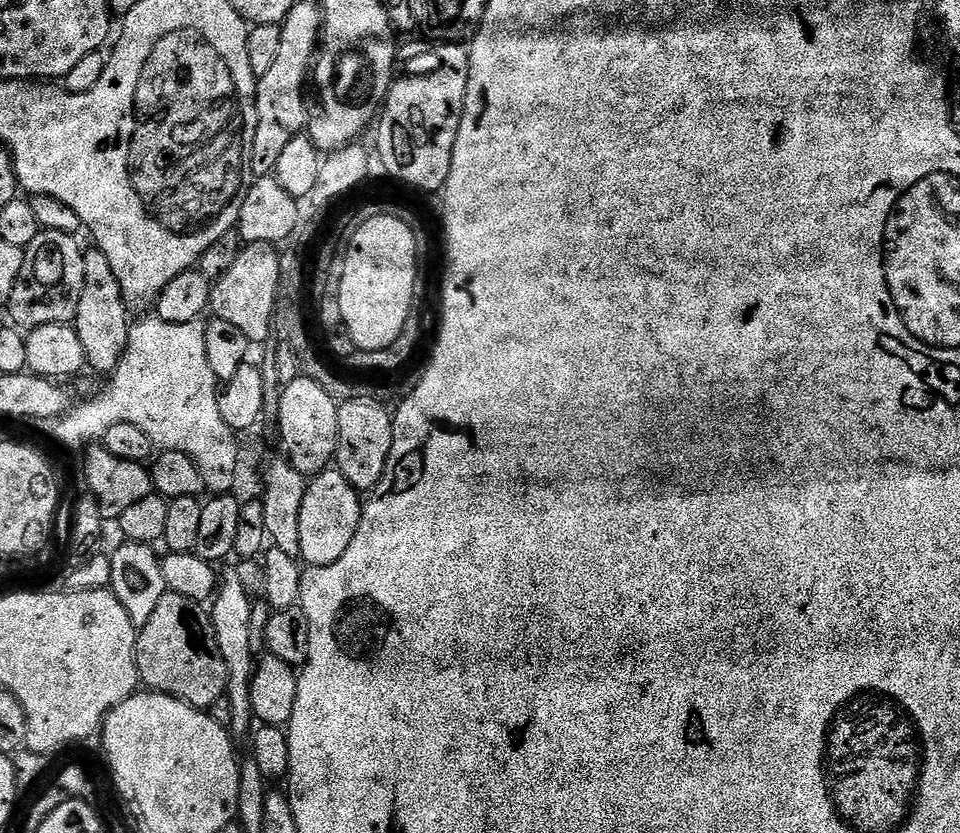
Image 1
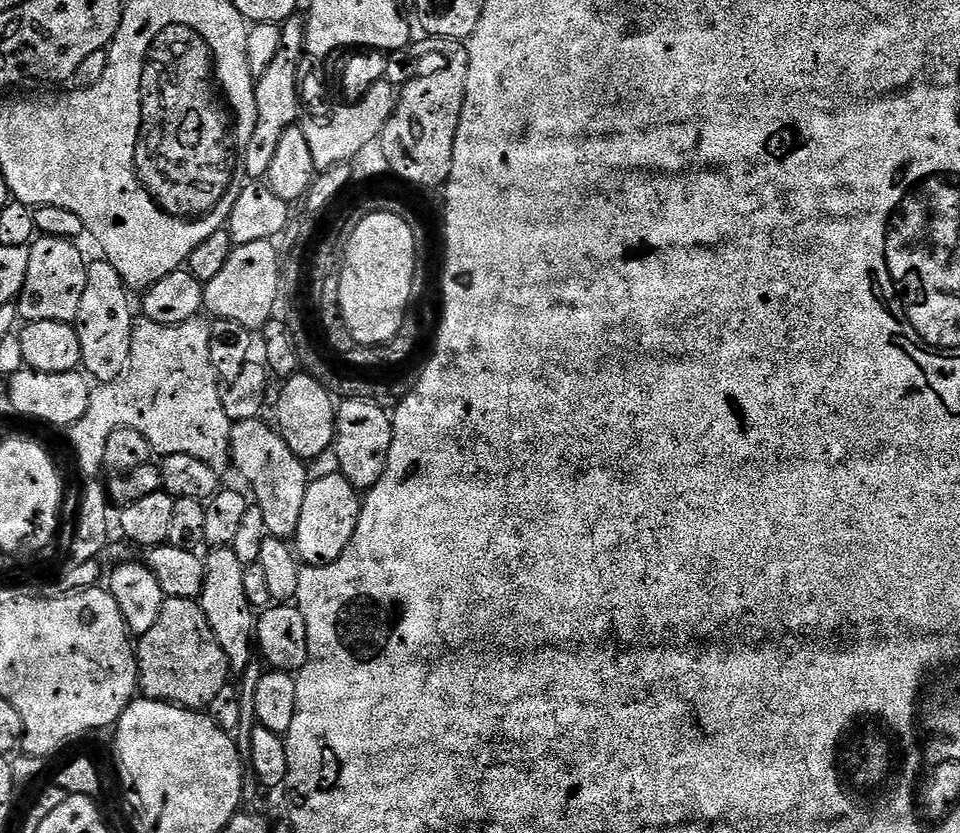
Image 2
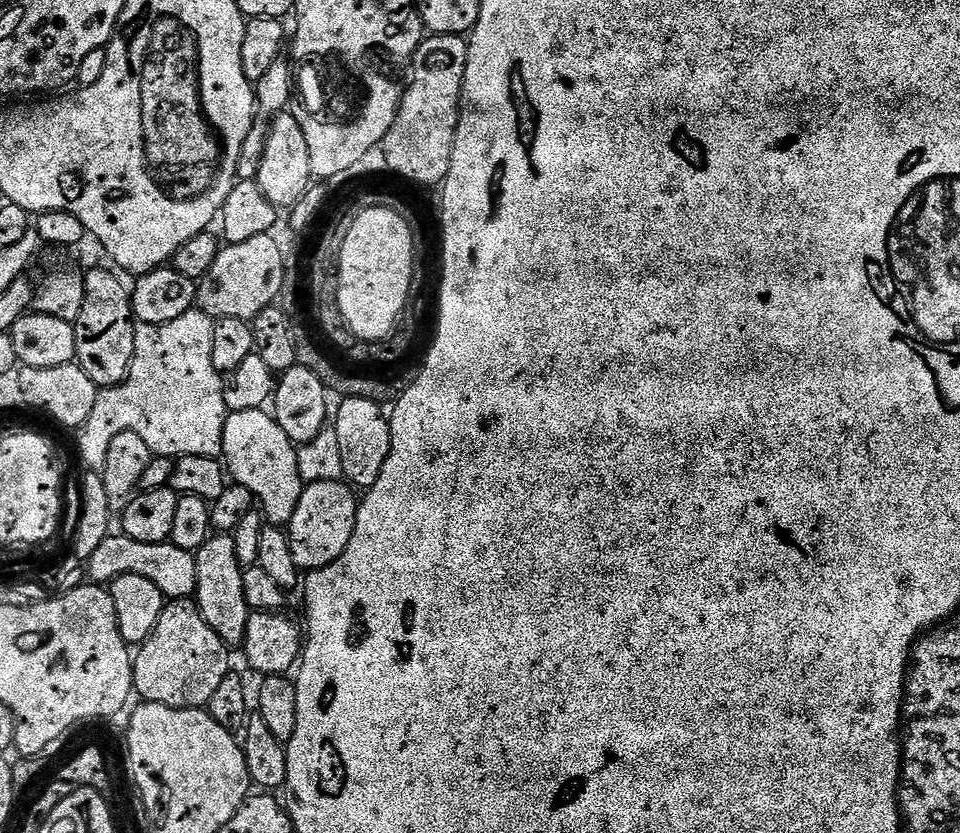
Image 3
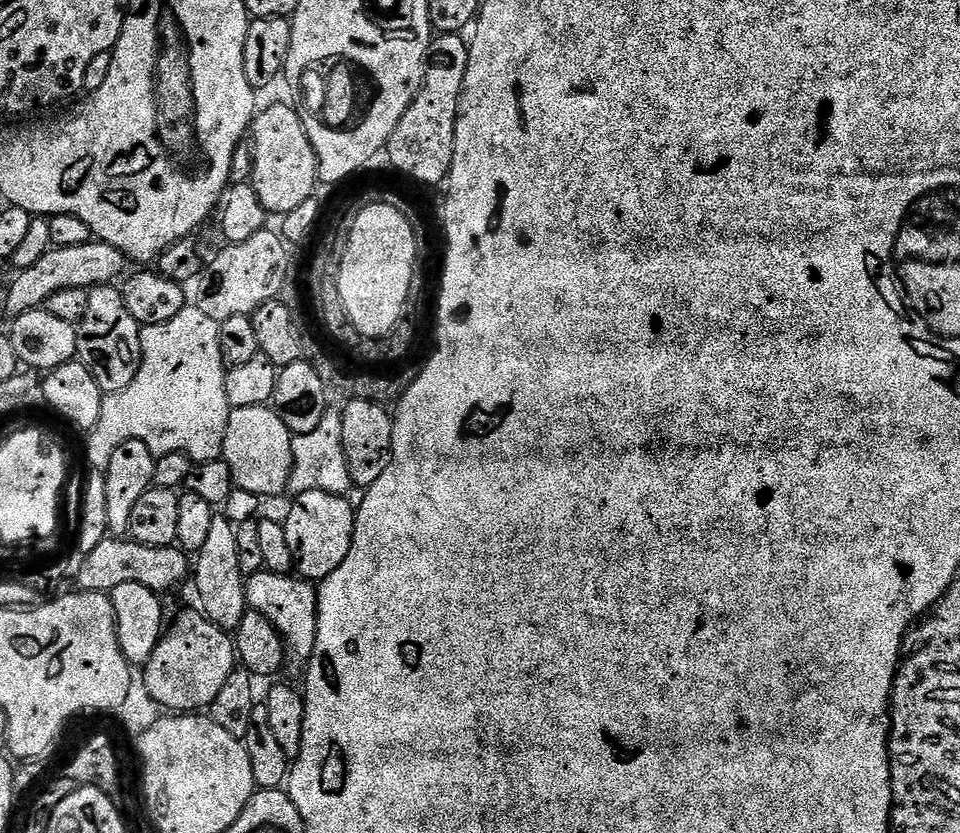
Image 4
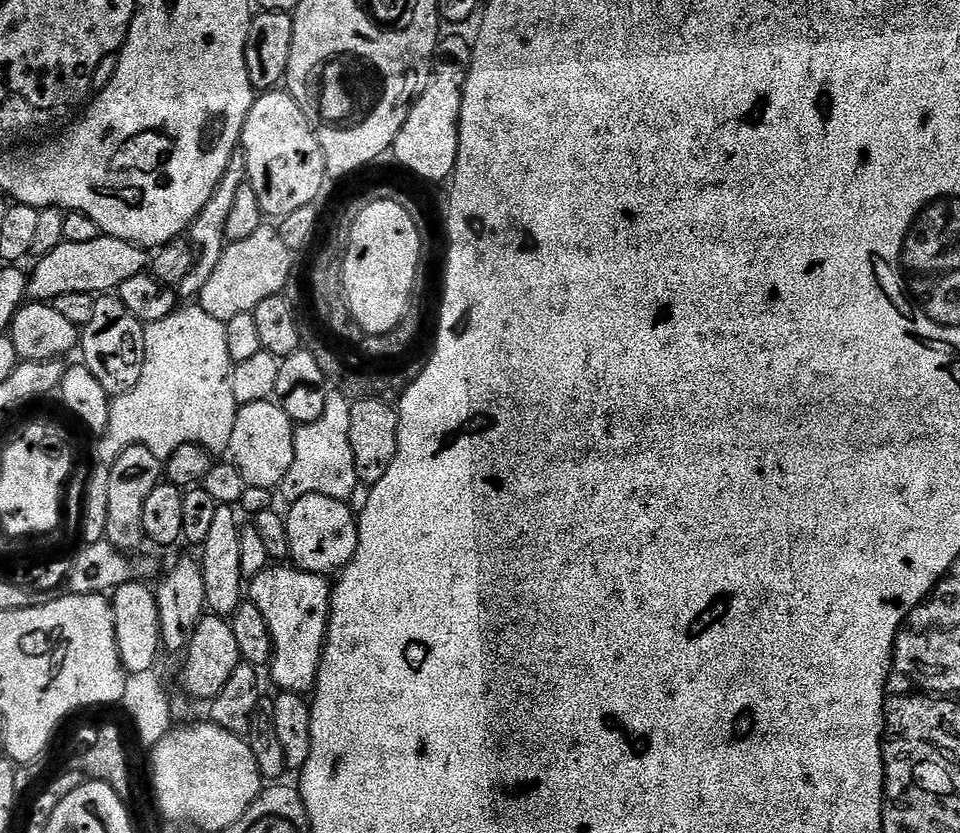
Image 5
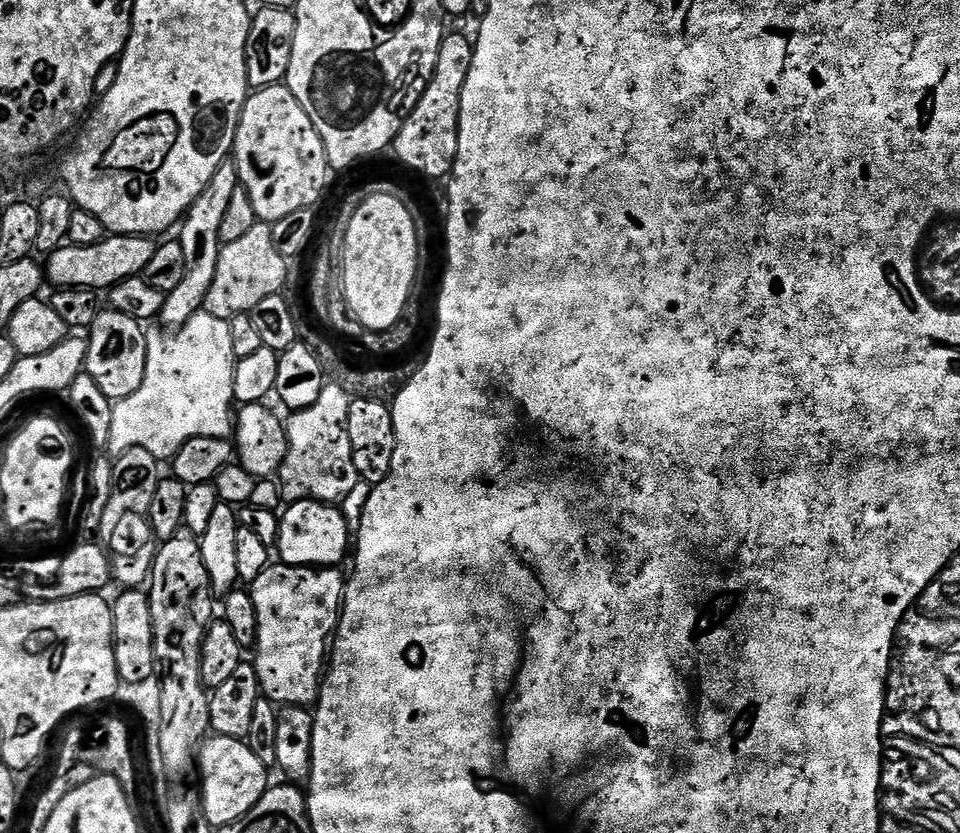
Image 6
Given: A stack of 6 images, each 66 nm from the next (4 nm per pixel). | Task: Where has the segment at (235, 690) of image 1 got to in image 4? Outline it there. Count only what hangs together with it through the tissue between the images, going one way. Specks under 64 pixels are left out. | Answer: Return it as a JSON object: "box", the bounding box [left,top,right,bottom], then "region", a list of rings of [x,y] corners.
{"box":[194,514,249,630],"region":[[[223,514],[214,518],[210,526],[210,534],[202,550],[194,556],[194,580],[196,576],[196,592],[200,595],[199,611],[214,626],[225,630],[235,630],[240,625],[244,613],[249,611],[248,599],[244,593],[245,577],[242,566],[238,566],[237,525],[231,524]]]}

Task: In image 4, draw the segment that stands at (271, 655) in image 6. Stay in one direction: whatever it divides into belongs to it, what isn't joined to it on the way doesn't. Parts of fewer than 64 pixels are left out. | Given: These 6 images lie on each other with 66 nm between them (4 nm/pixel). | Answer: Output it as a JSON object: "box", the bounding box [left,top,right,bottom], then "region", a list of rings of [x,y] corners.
{"box":[244,570,318,665],"region":[[[261,570],[247,577],[244,582],[244,593],[251,611],[261,612],[278,630],[284,640],[284,654],[289,665],[307,665],[314,654],[314,642],[318,630],[318,598],[317,585],[299,575],[283,576],[277,572]]]}

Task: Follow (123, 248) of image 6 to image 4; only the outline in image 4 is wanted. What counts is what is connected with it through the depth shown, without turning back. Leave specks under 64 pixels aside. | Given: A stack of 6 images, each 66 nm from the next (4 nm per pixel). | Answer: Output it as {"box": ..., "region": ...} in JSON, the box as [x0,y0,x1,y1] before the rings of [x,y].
{"box":[6,242,126,318],"region":[[[103,242],[65,248],[53,246],[46,254],[42,254],[42,258],[38,258],[38,262],[34,262],[34,266],[19,269],[15,273],[12,285],[7,285],[6,288],[6,313],[9,317],[15,318],[35,308],[45,307],[48,299],[58,294],[58,290],[91,290],[99,284],[112,284],[125,275],[124,264],[126,265],[126,258],[122,250]]]}

